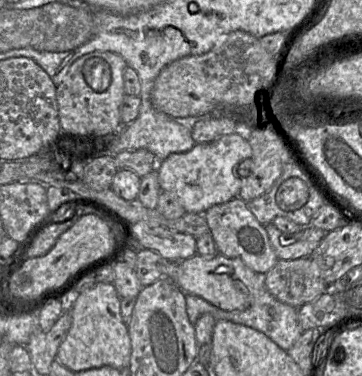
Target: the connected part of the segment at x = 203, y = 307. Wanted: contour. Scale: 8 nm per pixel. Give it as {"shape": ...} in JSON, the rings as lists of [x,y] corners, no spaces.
{"shape":[[[255,273],[253,300],[251,305],[245,310],[224,311],[199,296],[186,294],[186,311],[190,323],[194,326],[201,315],[208,313],[211,314],[216,321],[231,321],[260,331],[281,349],[288,351],[303,332],[303,329],[298,322],[298,308],[284,304],[273,297],[266,288],[265,277],[266,274]]]}

